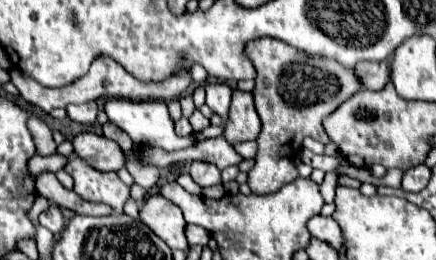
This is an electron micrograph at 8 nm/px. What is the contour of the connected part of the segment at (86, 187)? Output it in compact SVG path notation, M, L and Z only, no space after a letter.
M72 156L64 166L74 178L74 192L88 202L102 202L122 212L128 200L128 186L116 176L116 172L100 172L90 168L78 156Z

